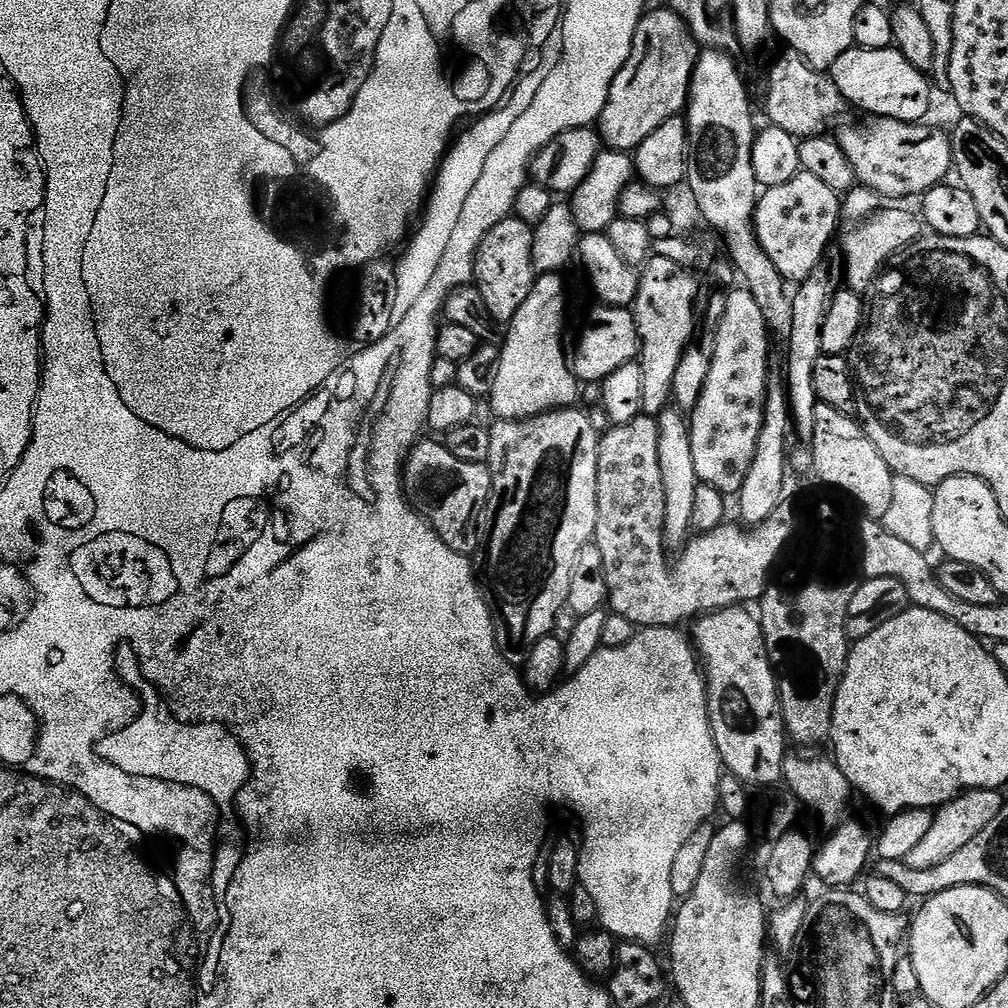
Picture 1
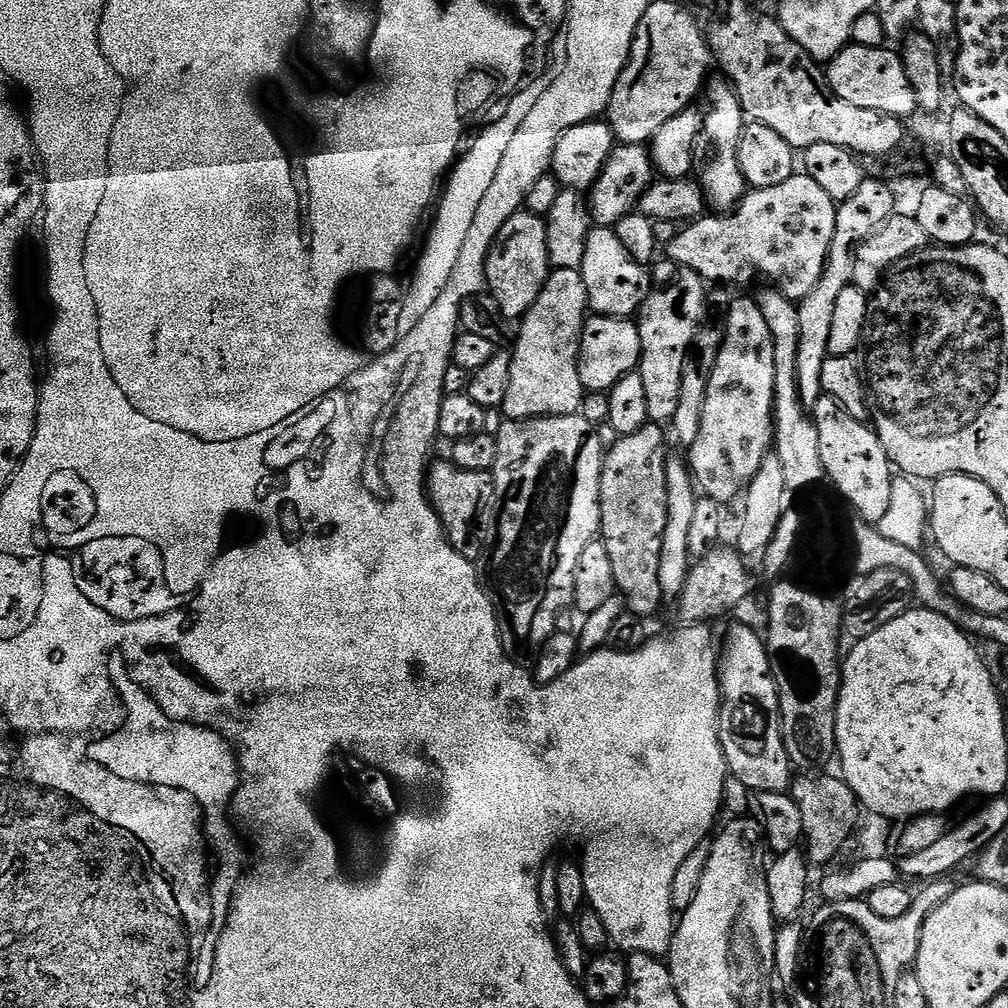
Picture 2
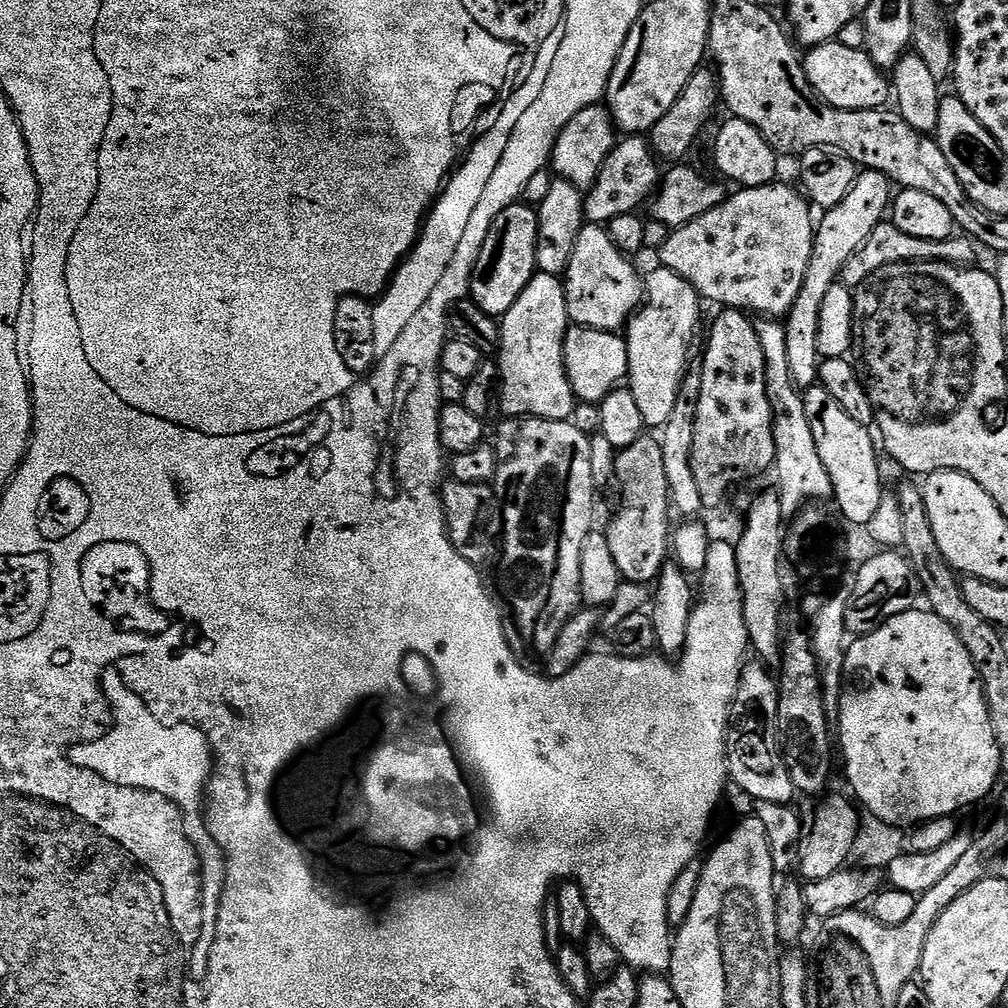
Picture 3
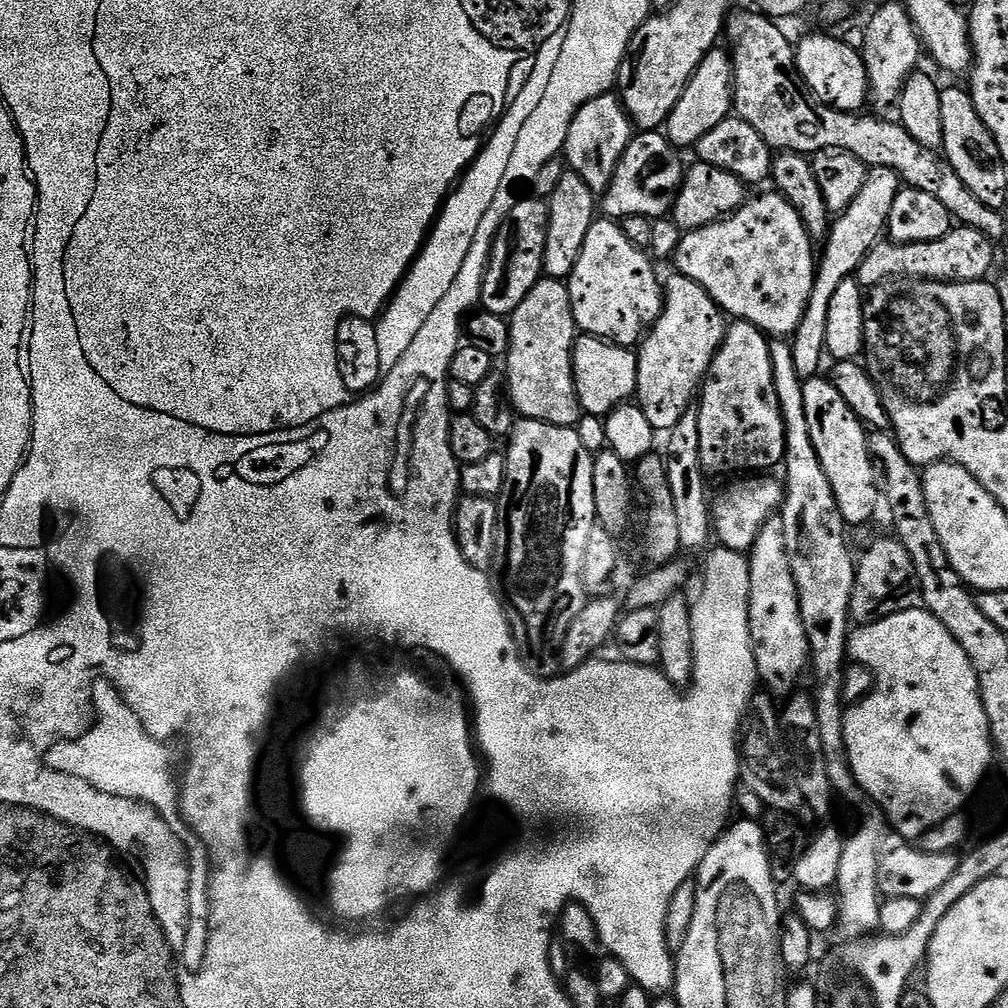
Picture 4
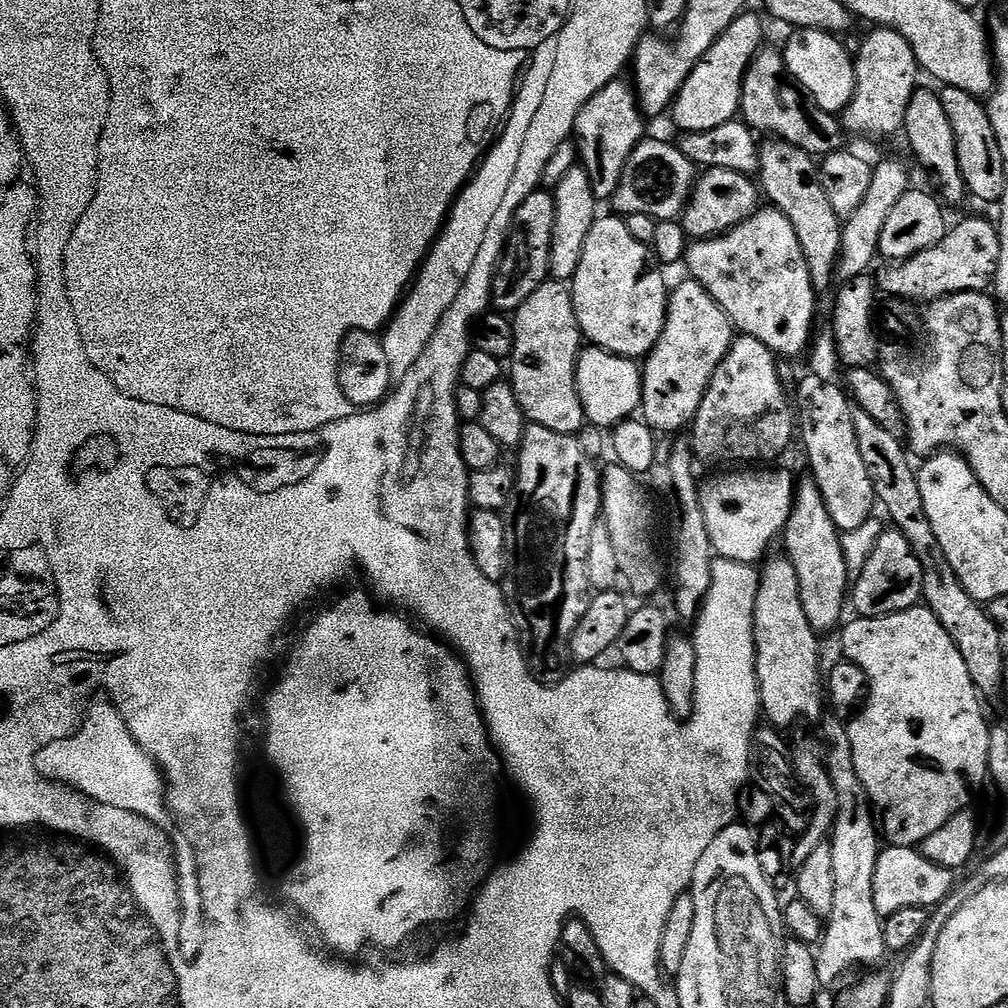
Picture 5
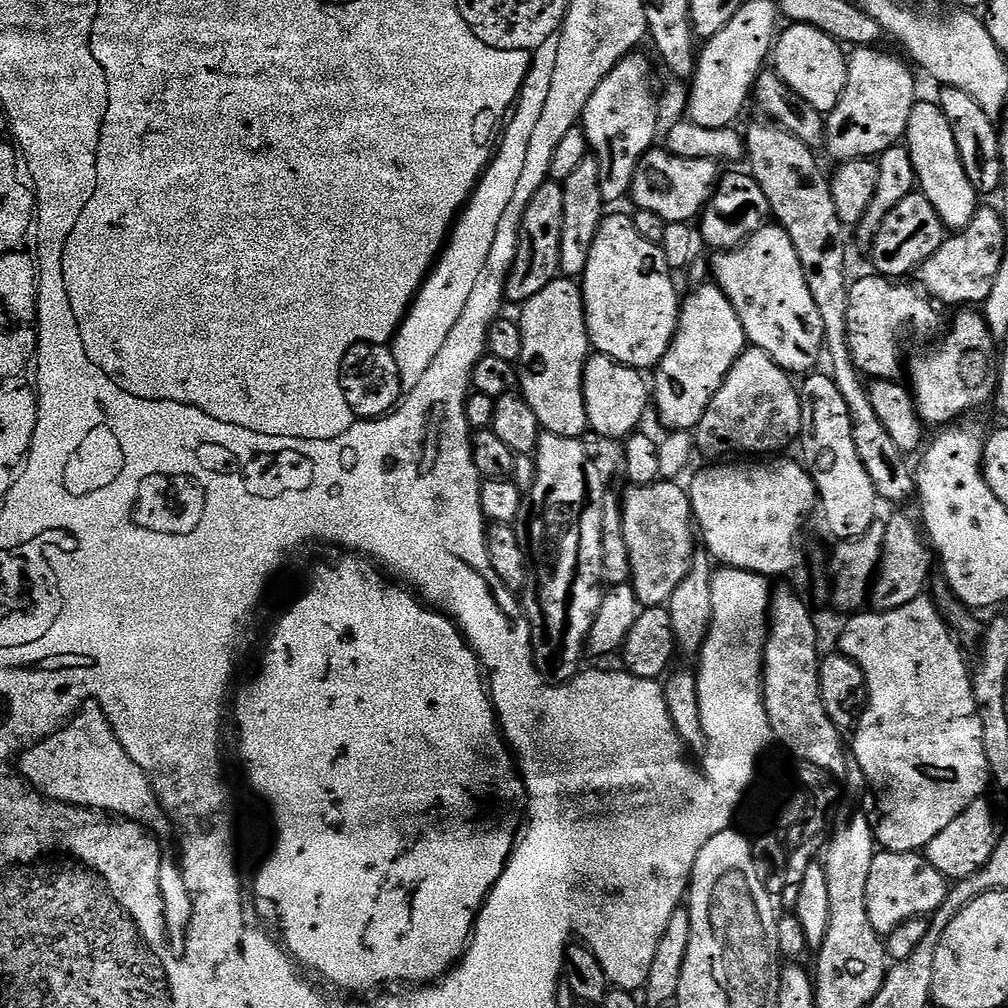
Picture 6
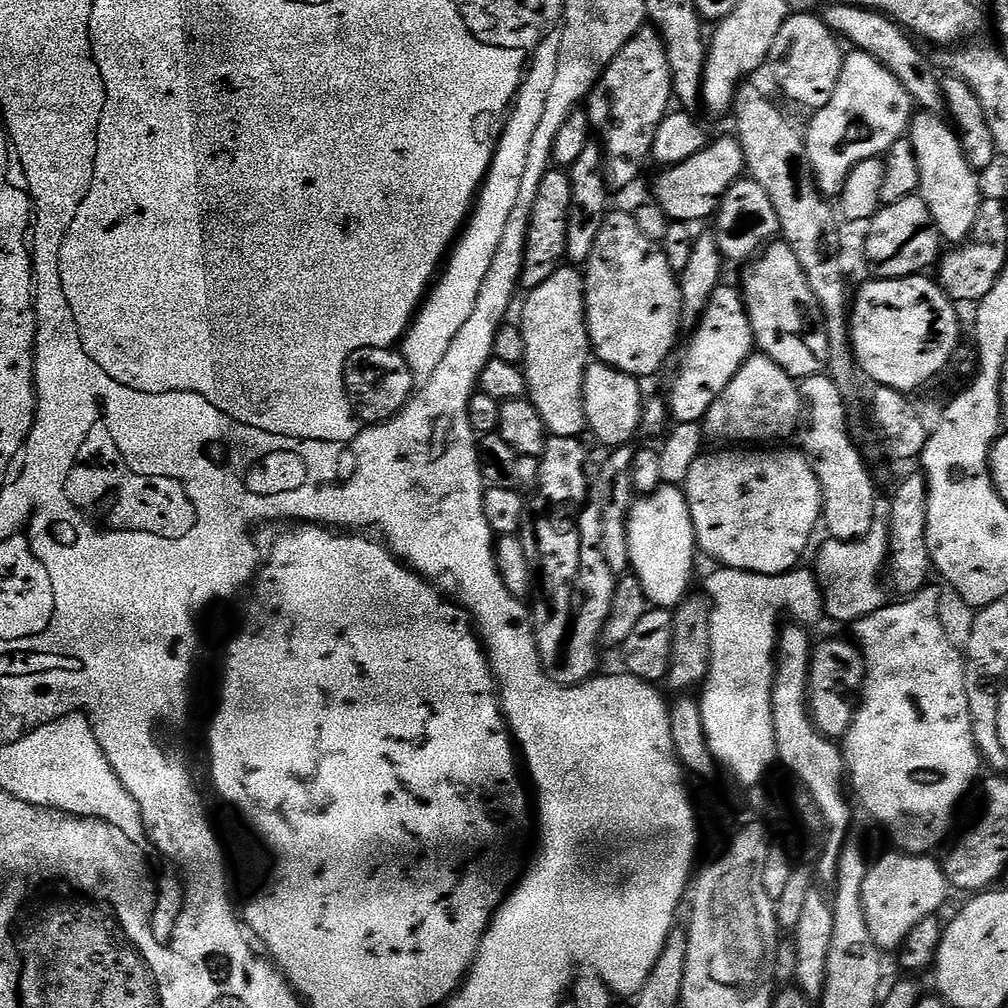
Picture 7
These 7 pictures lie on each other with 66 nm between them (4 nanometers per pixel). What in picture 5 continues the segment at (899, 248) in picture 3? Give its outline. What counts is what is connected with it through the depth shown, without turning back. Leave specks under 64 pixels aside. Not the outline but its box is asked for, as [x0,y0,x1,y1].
[878,216,1000,302]

